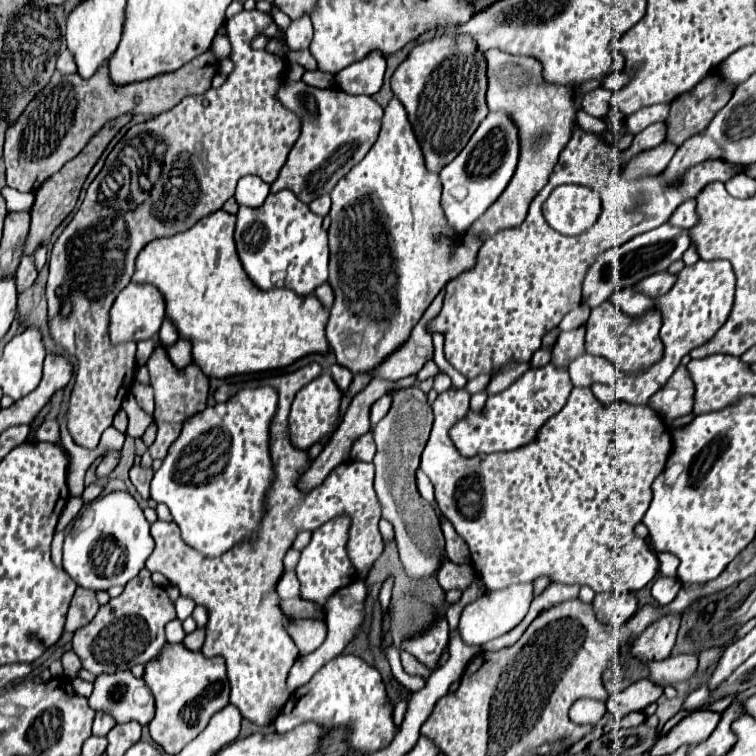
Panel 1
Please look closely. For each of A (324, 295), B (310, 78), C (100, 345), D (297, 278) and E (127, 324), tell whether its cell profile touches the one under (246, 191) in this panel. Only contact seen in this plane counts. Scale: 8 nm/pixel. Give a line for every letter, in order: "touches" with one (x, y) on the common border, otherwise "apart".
A: apart
B: apart
C: touches (250, 174)
D: touches (255, 207)
E: apart

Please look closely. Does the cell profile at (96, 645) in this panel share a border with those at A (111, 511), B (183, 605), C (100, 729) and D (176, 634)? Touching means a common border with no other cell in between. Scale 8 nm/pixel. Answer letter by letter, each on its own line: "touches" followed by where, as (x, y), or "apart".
A: touches (135, 576)
B: touches (175, 611)
C: apart
D: touches (164, 628)

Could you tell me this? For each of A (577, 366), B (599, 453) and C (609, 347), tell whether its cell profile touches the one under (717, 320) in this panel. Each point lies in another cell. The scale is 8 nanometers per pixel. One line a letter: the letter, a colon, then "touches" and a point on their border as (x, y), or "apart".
A: touches (616, 377)
B: touches (630, 403)
C: touches (658, 334)

